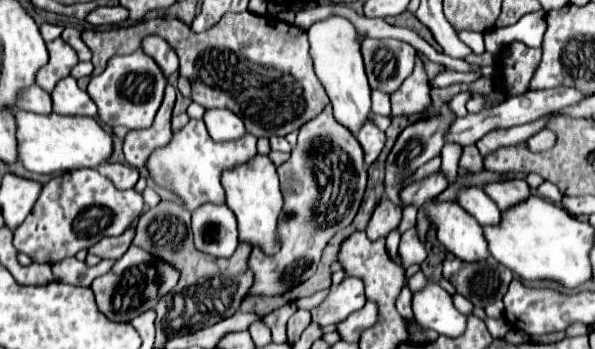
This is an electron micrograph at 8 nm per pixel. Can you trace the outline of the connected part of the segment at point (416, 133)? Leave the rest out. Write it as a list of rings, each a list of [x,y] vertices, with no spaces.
[[[445,104],[439,118],[419,120],[419,122],[407,126],[407,128],[399,134],[399,138],[397,138],[397,142],[395,142],[395,146],[393,146],[393,150],[391,150],[389,156],[387,156],[387,164],[385,164],[385,196],[387,196],[391,202],[395,202],[397,206],[403,208],[403,218],[401,218],[401,224],[399,224],[399,232],[405,232],[405,230],[413,228],[413,226],[415,226],[415,216],[417,216],[417,208],[415,208],[415,206],[403,206],[403,202],[399,202],[399,192],[401,192],[401,188],[403,188],[403,182],[405,182],[409,176],[413,176],[419,166],[423,166],[425,162],[429,162],[429,160],[435,158],[437,154],[441,154],[441,148],[443,148],[443,144],[445,144],[443,136],[445,136],[445,132],[447,132],[447,126],[449,126],[453,120],[455,120],[455,114],[453,114],[453,112],[449,110],[449,106]]]

